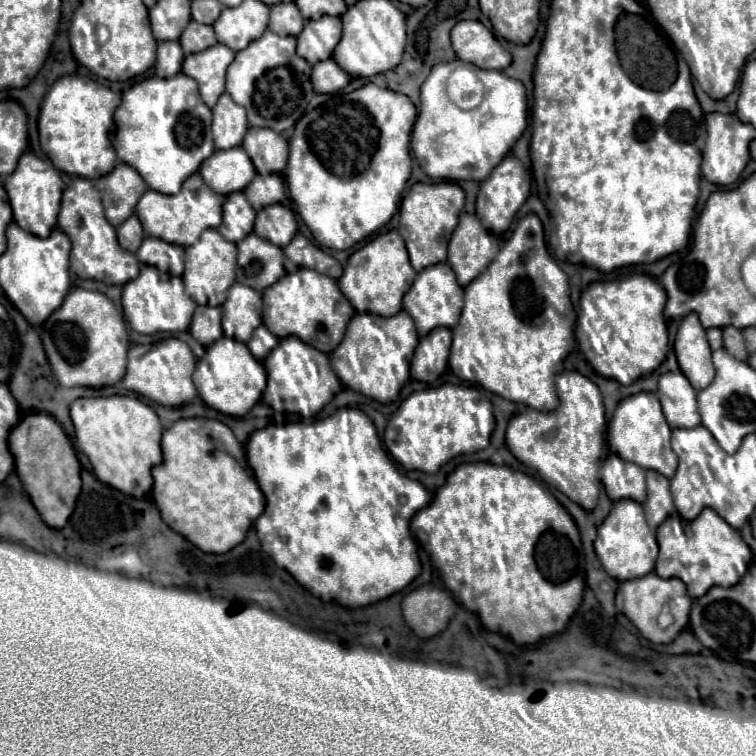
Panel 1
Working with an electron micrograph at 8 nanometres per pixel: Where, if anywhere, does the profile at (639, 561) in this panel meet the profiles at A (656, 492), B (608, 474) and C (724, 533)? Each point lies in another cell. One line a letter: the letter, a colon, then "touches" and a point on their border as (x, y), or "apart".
A: touches (646, 518)
B: touches (628, 499)
C: touches (657, 550)

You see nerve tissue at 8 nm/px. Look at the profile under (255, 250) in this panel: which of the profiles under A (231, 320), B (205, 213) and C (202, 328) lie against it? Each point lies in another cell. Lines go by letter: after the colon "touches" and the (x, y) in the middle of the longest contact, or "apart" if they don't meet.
A: touches (249, 286)
B: apart
C: apart

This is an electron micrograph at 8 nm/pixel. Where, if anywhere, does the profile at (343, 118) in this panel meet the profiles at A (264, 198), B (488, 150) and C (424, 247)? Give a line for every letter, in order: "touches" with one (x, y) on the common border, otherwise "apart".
A: touches (285, 185)
B: touches (409, 145)
C: touches (400, 202)

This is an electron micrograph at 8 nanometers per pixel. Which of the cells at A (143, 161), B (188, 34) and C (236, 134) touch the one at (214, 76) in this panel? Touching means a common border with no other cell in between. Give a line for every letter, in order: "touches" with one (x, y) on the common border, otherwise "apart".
A: touches (197, 88)
B: touches (202, 50)
C: touches (218, 99)

